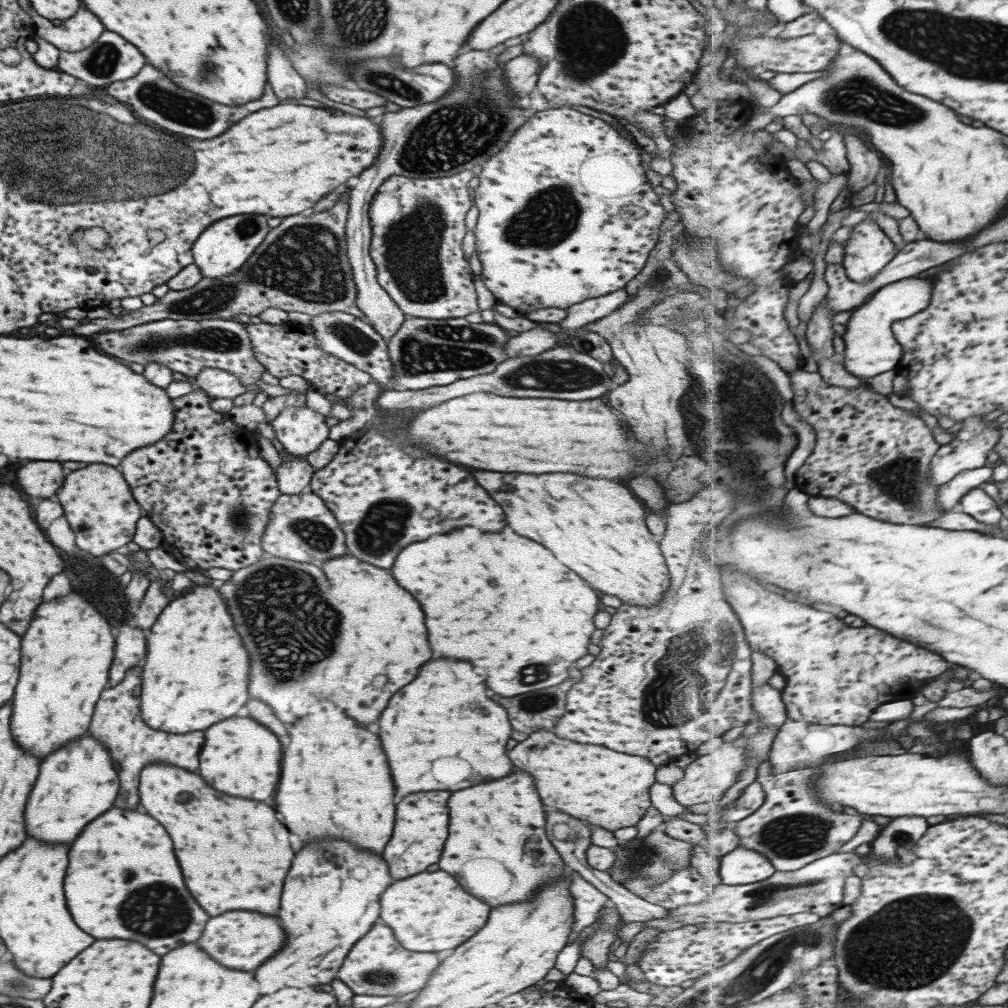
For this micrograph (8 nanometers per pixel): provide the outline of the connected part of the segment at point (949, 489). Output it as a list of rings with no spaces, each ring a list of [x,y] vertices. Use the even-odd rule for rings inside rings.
[[[977,468],[976,470],[965,471],[957,475],[950,483],[941,485],[938,492],[938,503],[944,511],[960,507],[961,499],[983,482],[992,482],[994,475],[993,468]]]

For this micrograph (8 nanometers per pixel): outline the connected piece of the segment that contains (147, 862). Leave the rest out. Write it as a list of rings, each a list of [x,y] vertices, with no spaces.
[[[109,808],[107,812],[103,812],[103,816],[97,816],[95,820],[91,820],[75,838],[75,842],[69,848],[69,864],[67,864],[67,872],[65,872],[65,882],[63,882],[63,892],[65,892],[65,902],[67,902],[67,910],[73,916],[73,922],[77,926],[81,926],[83,932],[87,932],[89,936],[101,940],[101,938],[123,938],[123,940],[135,940],[145,944],[147,948],[155,950],[157,956],[163,956],[165,952],[169,952],[171,948],[175,948],[177,942],[194,942],[201,936],[203,924],[207,920],[207,914],[195,904],[195,900],[191,898],[191,894],[187,892],[187,888],[183,886],[183,878],[177,866],[177,860],[173,856],[173,848],[171,848],[171,840],[167,836],[167,832],[163,830],[163,826],[153,820],[147,814],[139,814],[133,810],[123,810],[123,808]]]

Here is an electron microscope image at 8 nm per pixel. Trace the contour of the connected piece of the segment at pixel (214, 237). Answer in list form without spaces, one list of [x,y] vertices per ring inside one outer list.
[[[243,214],[243,216],[228,216],[208,224],[192,244],[192,263],[199,268],[205,278],[216,279],[230,275],[240,269],[269,232],[267,219],[268,216],[263,214]]]

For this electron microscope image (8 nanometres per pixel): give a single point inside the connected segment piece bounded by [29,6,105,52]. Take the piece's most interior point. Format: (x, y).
(78, 32)

